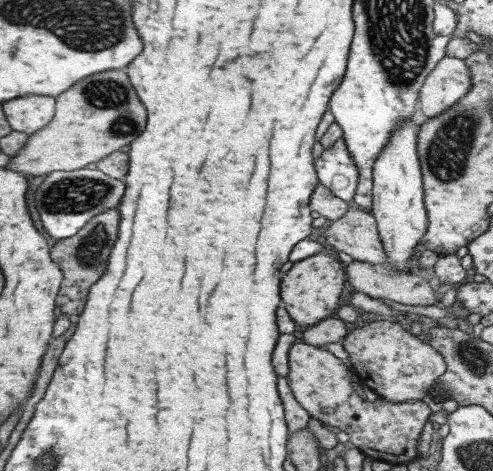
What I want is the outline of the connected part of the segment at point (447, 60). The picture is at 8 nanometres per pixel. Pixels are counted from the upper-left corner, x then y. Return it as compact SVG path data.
M446 55L432 69L420 89L420 112L428 118L434 118L450 110L470 92L470 86L472 79L465 60Z

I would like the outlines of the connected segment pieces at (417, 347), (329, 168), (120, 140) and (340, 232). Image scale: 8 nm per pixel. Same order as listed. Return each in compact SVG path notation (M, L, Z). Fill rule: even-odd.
M373 321L352 329L341 343L348 352L348 360L360 382L392 404L422 401L434 383L446 372L443 356L398 323Z
M339 139L331 148L320 150L317 172L322 185L336 197L346 202L353 201L361 173L344 140Z
M113 70L78 82L66 96L60 96L57 115L48 127L30 137L26 148L14 158L14 168L31 178L57 171L83 170L90 164L132 145L148 126L148 108L140 100L128 72Z
M351 207L345 216L330 224L324 235L330 246L346 252L353 260L388 266L376 219L368 211Z

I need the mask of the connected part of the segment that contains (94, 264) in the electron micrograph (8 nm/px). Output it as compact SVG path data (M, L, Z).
M112 208L109 212L92 219L80 234L73 236L72 239L59 240L53 246L54 260L66 274L65 284L58 298L58 307L68 316L84 314L92 287L106 275L113 248L121 235L121 222L121 208Z

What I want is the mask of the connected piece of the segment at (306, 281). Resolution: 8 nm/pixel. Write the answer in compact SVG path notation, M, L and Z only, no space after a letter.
M320 252L295 263L292 270L284 277L282 296L292 318L302 328L310 328L321 320L332 317L334 310L340 306L340 296L344 288L346 288L346 272L342 264L336 258Z

